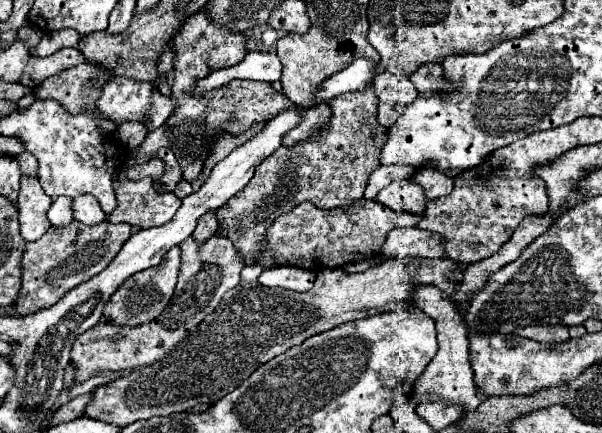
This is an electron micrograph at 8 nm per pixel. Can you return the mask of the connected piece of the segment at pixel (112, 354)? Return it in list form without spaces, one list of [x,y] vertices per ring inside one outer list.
[[[218,232],[206,240],[204,244],[194,242],[190,236],[180,244],[182,248],[182,268],[178,274],[178,284],[172,300],[164,308],[160,316],[154,320],[140,324],[136,328],[116,326],[112,322],[98,322],[88,332],[80,334],[72,346],[72,366],[74,366],[74,384],[82,384],[88,378],[108,372],[108,370],[134,370],[140,366],[148,366],[160,358],[164,358],[172,346],[176,346],[184,336],[216,308],[220,296],[232,290],[240,282],[240,270],[244,268],[240,254],[232,246],[228,238],[222,238]]]

